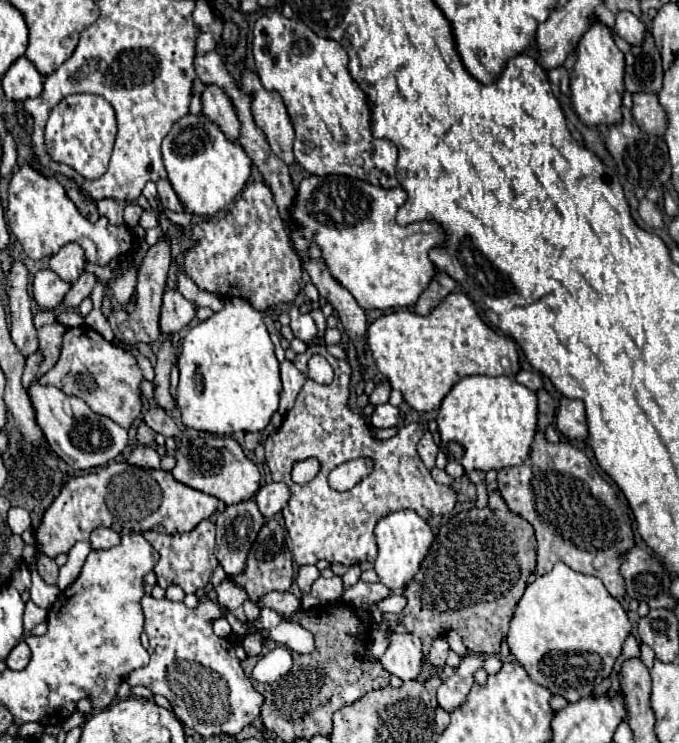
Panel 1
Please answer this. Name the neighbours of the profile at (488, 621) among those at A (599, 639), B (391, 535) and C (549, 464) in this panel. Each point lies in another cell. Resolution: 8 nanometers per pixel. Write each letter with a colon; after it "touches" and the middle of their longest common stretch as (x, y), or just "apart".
A: touches (514, 610)
B: touches (421, 562)
C: touches (525, 520)

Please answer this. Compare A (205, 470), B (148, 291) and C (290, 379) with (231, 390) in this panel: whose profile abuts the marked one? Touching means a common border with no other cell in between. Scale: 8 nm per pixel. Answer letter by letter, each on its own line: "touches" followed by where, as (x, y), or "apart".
A: touches (214, 434)
B: apart
C: touches (282, 386)

